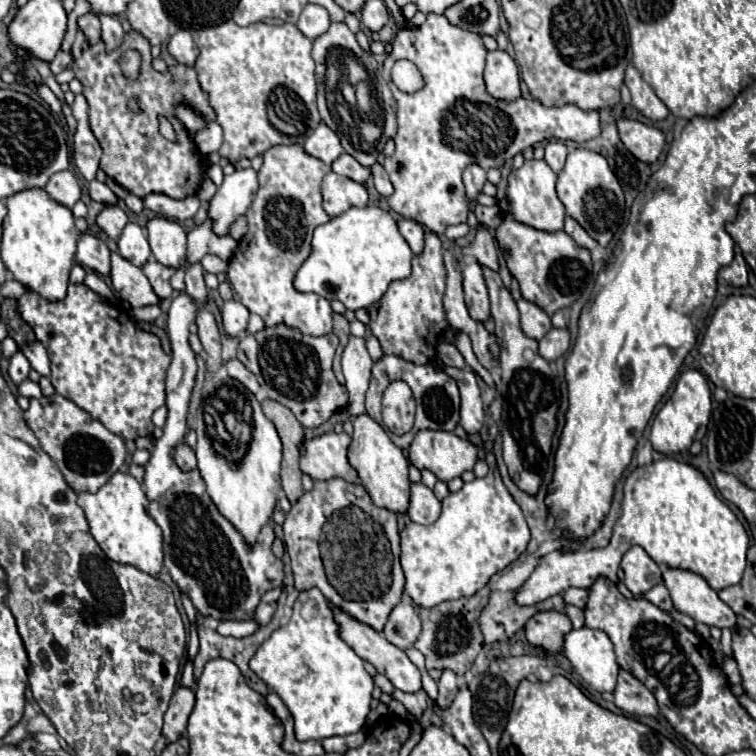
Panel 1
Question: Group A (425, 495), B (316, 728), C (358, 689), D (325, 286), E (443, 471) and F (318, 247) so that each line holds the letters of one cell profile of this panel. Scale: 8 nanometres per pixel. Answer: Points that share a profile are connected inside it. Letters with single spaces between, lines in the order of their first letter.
A
B C
D F
E

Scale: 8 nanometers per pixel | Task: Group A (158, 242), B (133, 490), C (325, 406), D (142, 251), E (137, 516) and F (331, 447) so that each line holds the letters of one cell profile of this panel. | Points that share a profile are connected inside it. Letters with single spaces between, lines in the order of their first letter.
A
B E
C
D
F

